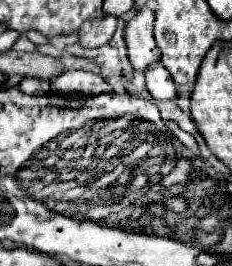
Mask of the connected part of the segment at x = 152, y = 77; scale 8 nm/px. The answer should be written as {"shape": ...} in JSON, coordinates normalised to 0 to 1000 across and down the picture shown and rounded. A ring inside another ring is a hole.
{"shape":[[[698,241],[647,248],[647,263],[629,263],[621,286],[629,286],[629,331],[672,376],[733,376],[733,383],[767,376],[759,316],[733,293],[733,271],[716,271]]]}

